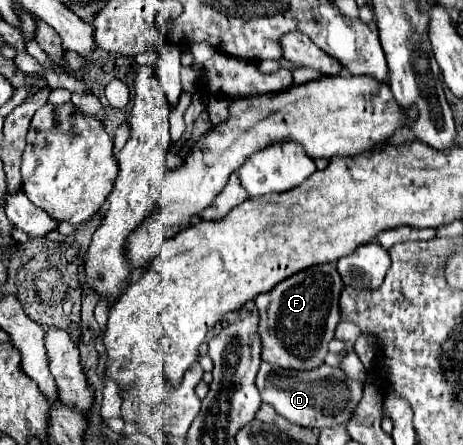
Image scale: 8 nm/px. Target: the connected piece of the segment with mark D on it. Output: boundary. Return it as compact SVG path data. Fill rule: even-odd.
M260 363L256 387L260 391L262 401L272 405L278 415L308 429L344 425L362 397L360 381L352 381L342 369L334 369L328 365L322 365L312 371L288 371L268 363Z

